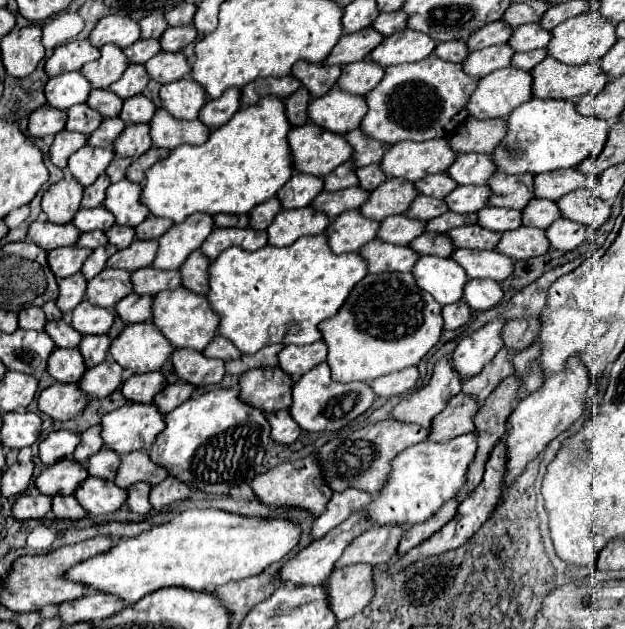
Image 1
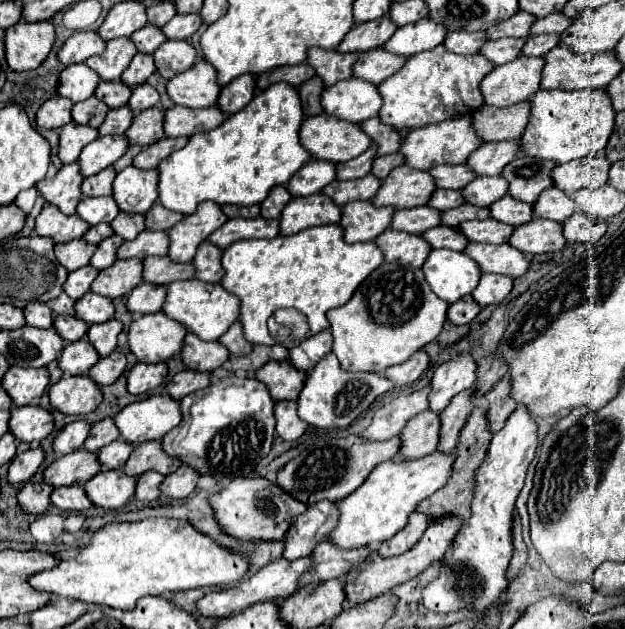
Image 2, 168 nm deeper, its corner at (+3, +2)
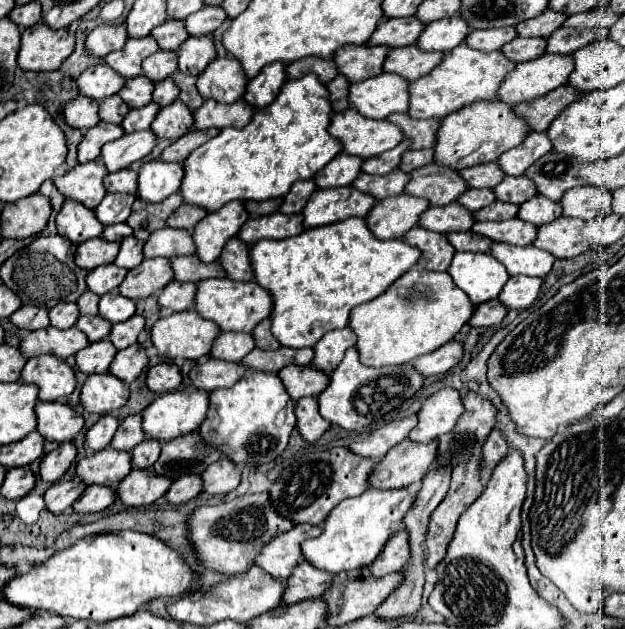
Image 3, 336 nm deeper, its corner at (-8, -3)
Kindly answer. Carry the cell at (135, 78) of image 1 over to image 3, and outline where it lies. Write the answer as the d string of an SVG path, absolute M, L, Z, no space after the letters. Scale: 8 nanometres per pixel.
M155 52L149 58L143 60L143 74L151 80L151 82L161 82L165 78L169 78L173 72L177 70L177 56L175 52Z

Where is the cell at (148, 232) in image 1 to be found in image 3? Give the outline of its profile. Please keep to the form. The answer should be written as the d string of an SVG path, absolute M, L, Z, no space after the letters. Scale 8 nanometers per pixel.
M181 204L169 218L167 218L167 226L171 228L181 228L181 230L191 230L201 218L205 218L205 210L203 208L195 208L189 204Z

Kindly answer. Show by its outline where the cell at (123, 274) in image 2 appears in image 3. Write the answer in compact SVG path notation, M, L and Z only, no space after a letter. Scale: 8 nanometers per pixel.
M149 258L149 260L143 260L137 268L129 270L117 290L125 298L139 300L161 290L165 284L171 282L171 278L173 278L171 260Z

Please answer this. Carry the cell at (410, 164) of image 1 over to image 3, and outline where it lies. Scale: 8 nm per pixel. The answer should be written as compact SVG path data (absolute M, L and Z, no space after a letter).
M495 100L491 104L471 104L441 120L433 144L435 150L433 162L453 170L461 170L477 164L489 164L495 162L503 152L519 146L527 134L529 134L527 124L519 120L511 112L511 106L503 104L501 100Z

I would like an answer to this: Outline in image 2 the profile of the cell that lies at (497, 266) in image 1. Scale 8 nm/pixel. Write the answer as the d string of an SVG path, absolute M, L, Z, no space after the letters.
M468 243L464 249L474 261L478 261L484 273L502 273L510 277L520 277L526 273L530 265L530 257L508 243L502 245L488 245L488 243Z

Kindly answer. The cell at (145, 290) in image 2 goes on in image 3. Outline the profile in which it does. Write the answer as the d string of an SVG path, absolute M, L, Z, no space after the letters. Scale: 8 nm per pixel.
M169 282L157 296L157 304L159 308L167 308L171 312L183 312L183 310L191 310L191 300L195 296L195 284L187 282Z

